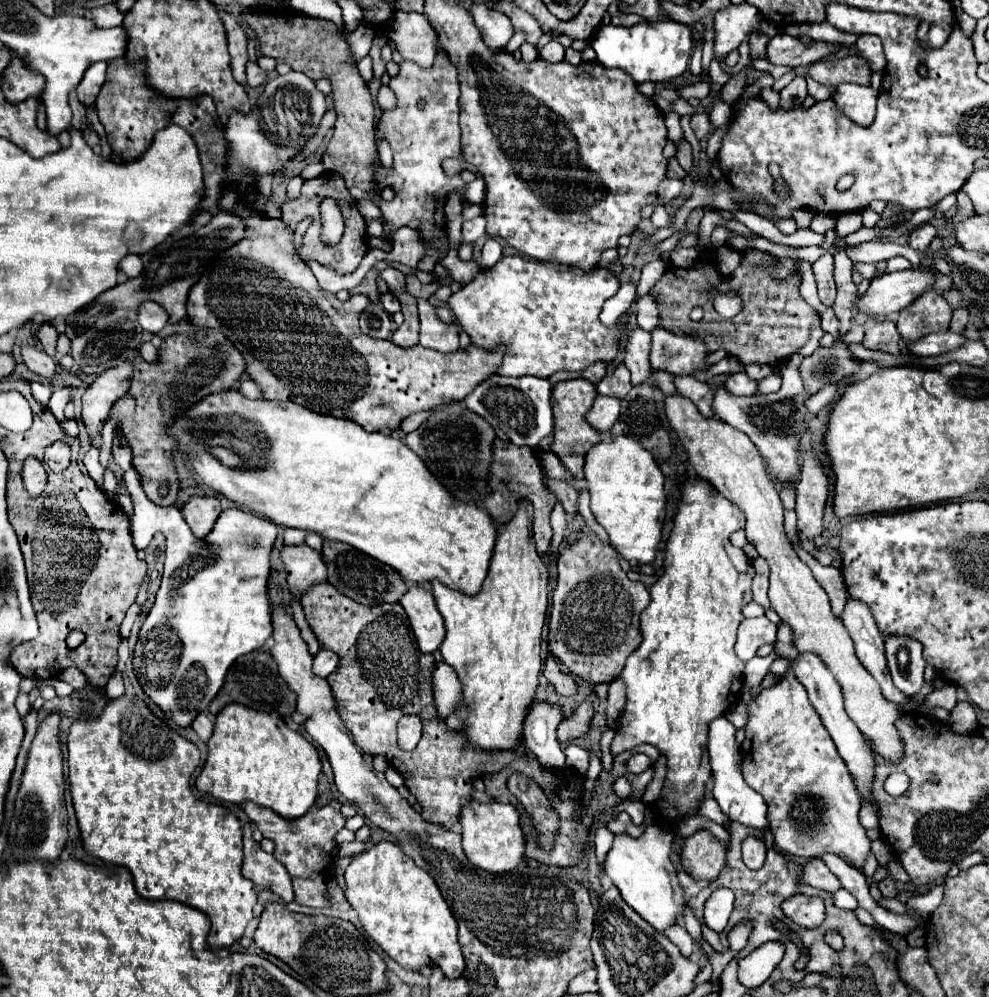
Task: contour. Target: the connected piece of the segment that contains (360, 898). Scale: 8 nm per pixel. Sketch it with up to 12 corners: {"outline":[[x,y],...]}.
{"outline":[[396,843],[352,857],[346,899],[394,961],[462,975],[458,925]]}

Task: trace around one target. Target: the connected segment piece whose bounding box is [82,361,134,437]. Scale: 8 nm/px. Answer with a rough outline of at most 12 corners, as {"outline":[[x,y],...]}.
{"outline":[[134,363],[100,373],[82,397],[82,421],[102,431],[112,403],[128,393]]}

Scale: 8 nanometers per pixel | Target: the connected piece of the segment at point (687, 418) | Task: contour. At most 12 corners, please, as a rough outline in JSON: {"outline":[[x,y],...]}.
{"outline":[[666,395],[694,471],[744,511],[770,565],[770,607],[822,657],[874,751],[902,757],[886,701],[782,527],[782,501],[742,431]]}

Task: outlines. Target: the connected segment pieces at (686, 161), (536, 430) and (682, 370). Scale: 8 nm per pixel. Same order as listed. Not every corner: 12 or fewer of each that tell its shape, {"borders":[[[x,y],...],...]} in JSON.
{"borders":[[[690,143],[678,147],[676,159],[686,171],[692,169]],[[484,379],[466,407],[514,445],[552,435],[552,383]],[[652,331],[650,367],[694,375],[710,369],[706,343]]]}

